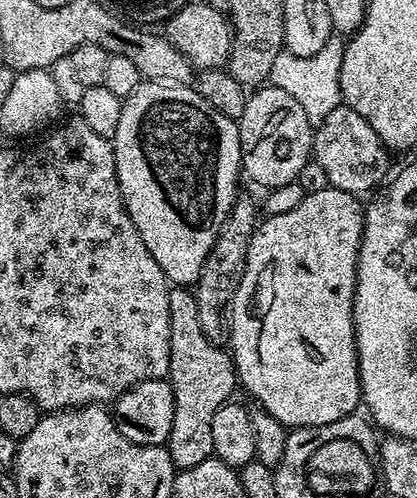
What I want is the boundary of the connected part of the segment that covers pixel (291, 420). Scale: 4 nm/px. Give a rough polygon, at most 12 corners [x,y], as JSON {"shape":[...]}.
{"shape":[[330,187],[249,239],[228,348],[290,430],[362,404],[365,205]]}

